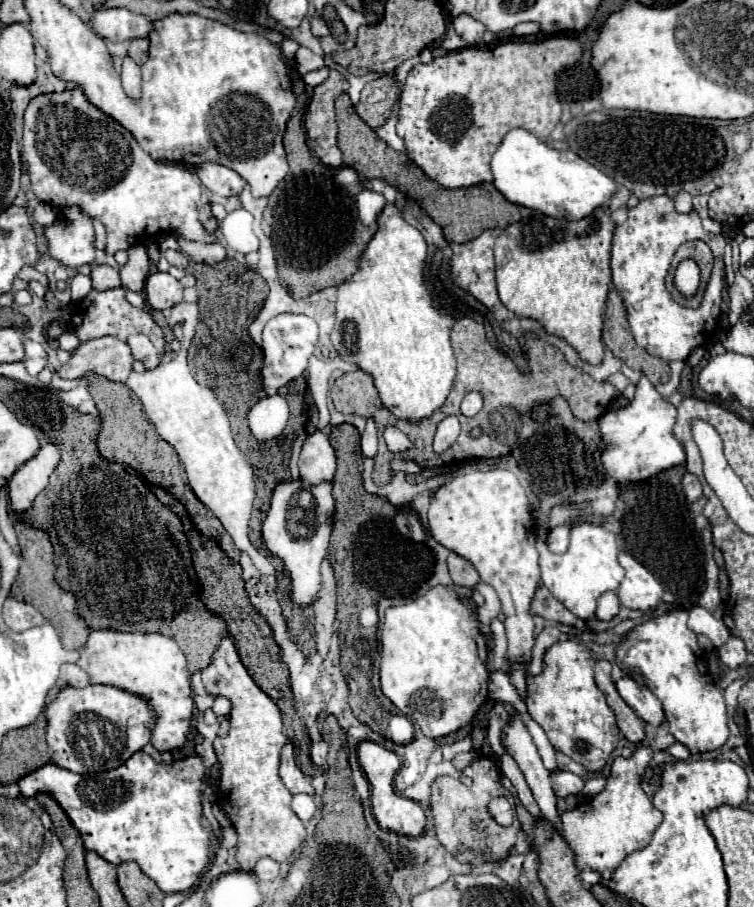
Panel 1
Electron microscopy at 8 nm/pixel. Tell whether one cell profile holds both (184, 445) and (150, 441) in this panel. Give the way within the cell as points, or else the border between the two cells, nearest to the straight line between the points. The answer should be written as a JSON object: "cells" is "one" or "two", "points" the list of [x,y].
{"cells":"two","points":[[146,414],[150,422],[155,426],[160,438],[174,447],[179,456],[179,461],[181,461],[183,469],[185,469],[185,473]]}

